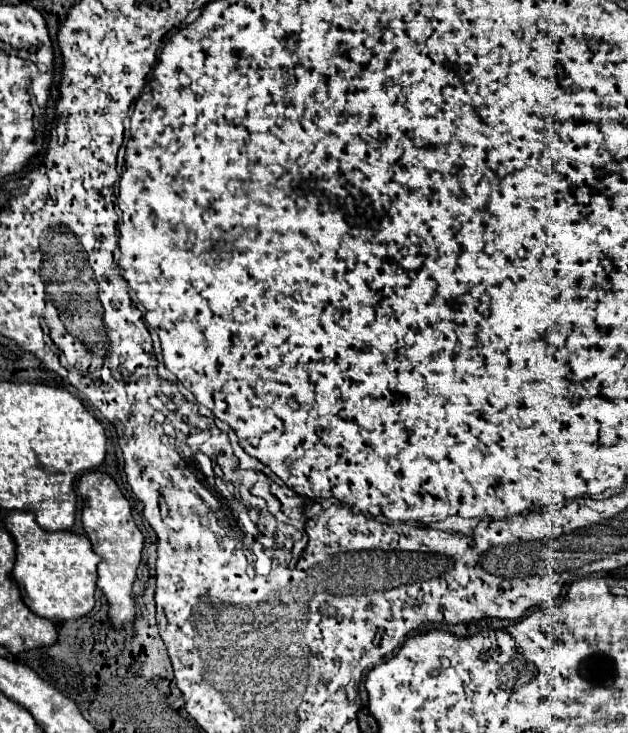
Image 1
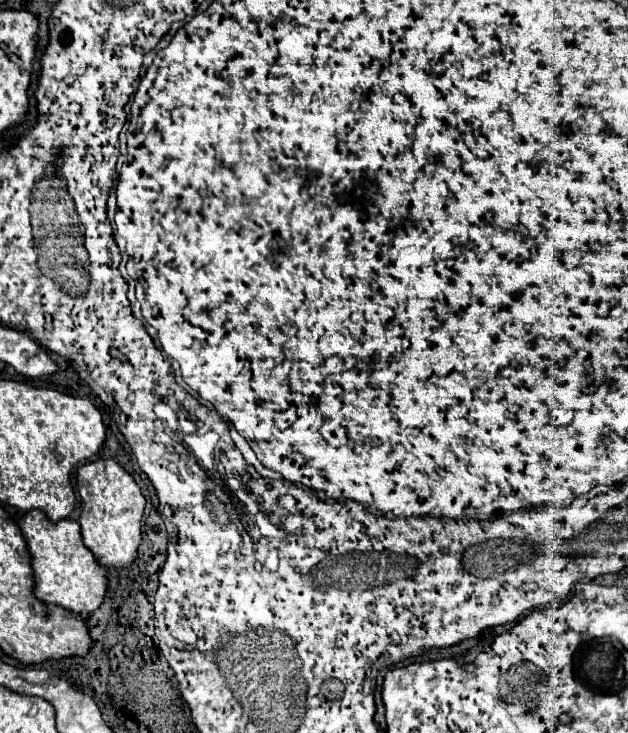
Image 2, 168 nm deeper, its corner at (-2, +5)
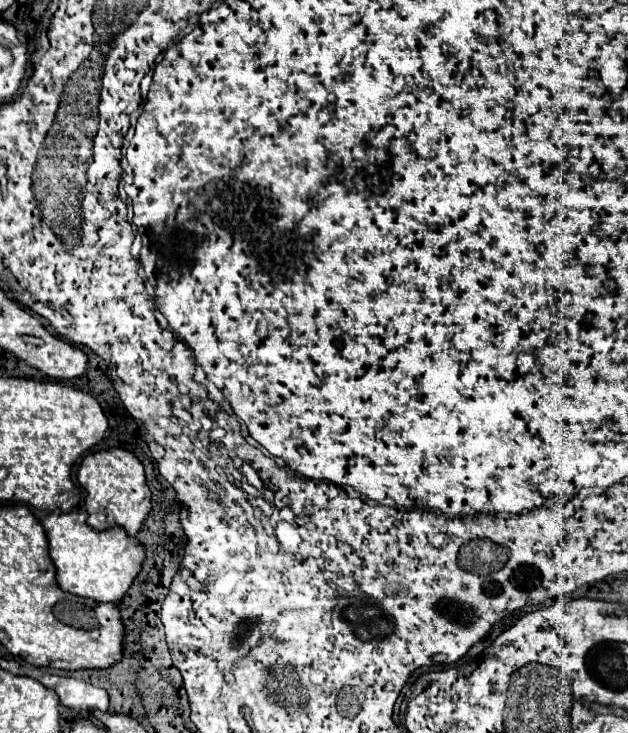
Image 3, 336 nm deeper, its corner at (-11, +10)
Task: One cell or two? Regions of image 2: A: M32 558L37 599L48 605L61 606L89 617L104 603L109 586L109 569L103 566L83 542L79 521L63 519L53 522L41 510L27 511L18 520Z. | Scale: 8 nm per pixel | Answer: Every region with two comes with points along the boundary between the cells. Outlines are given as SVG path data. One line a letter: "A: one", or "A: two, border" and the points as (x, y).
A: one

